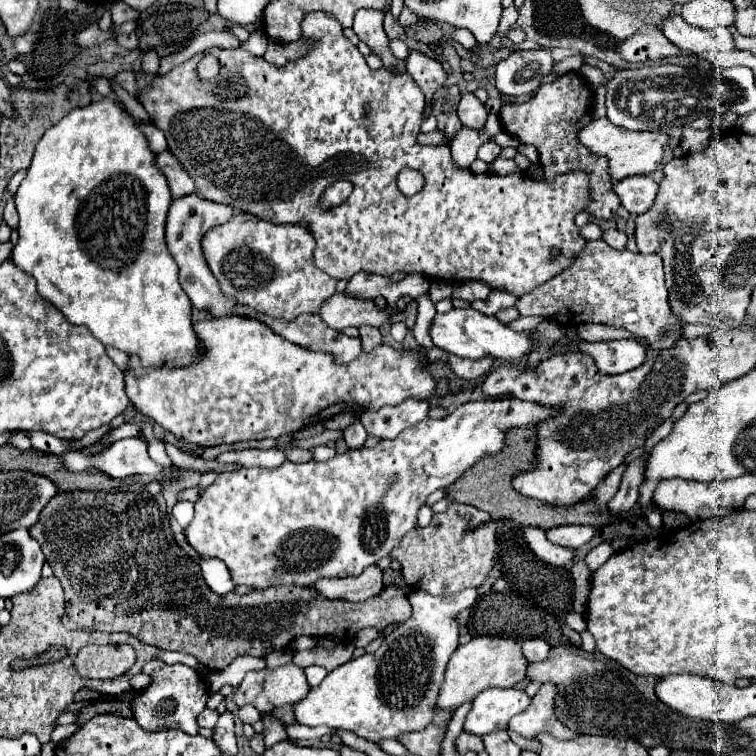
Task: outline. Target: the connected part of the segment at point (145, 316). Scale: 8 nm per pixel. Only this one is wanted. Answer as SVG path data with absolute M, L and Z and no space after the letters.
M104 97L102 101L90 103L88 107L72 109L60 123L56 123L54 127L50 127L44 133L44 137L36 145L32 165L28 167L28 175L24 177L24 181L18 187L16 209L20 215L20 227L18 227L18 243L12 253L14 253L16 267L30 273L38 281L38 293L44 299L48 299L52 305L56 305L70 323L86 325L92 331L92 335L96 339L100 339L104 345L112 345L128 355L132 355L132 353L140 355L144 365L170 365L170 367L176 365L176 367L180 367L182 361L186 361L186 359L190 359L194 363L194 359L200 355L200 341L196 339L196 333L192 331L192 317L190 317L192 303L190 303L188 295L184 295L184 291L178 283L178 265L166 249L164 227L166 227L168 209L172 205L172 193L168 187L168 179L158 169L154 159L156 159L156 155L150 151L144 133L140 131L140 127L134 123L134 119L126 113L126 109L120 103Z

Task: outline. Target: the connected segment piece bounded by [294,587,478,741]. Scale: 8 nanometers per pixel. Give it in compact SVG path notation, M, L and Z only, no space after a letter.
M468 587L460 593L442 595L442 597L428 595L426 591L410 593L410 603L414 605L412 617L404 621L400 627L396 627L394 631L390 631L376 653L362 655L358 659L348 661L346 665L336 667L332 673L324 677L324 681L318 687L310 689L308 695L294 705L296 723L308 727L326 725L326 727L346 729L368 741L398 739L398 735L402 733L424 729L430 721L436 725L448 723L452 715L448 711L436 711L434 703L440 691L440 683L444 679L448 659L458 647L458 623L454 617L462 609L468 609L476 599L478 599L478 587Z

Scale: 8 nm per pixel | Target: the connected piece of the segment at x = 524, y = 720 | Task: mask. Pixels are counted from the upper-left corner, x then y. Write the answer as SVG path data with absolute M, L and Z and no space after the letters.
M552 683L542 685L538 695L532 699L530 707L522 713L518 713L516 717L512 717L510 721L510 729L514 729L518 735L530 739L540 731L548 731L552 735L556 735L558 739L572 739L578 733L570 731L568 727L564 727L556 715L554 715L554 697L556 697L556 687L552 687Z

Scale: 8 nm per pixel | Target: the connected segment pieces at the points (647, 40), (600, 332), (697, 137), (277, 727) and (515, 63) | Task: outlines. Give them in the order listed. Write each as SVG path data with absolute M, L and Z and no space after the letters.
M642 27L636 31L634 37L622 41L618 45L618 53L624 55L630 63L644 63L654 59L666 59L666 57L678 57L680 49L668 39L664 39L662 31L658 27Z
M586 323L586 325L578 325L576 327L578 335L586 341L604 341L604 339L636 339L634 335L630 335L624 329L616 329L616 327L608 327L608 325L594 325L594 323Z
M686 125L682 129L682 149L684 153L692 153L692 151L700 151L704 147L708 147L708 139L712 137L712 129L692 129L690 125Z
M262 715L262 721L266 723L266 731L264 731L264 741L266 741L266 747L272 747L274 743L282 741L286 737L286 729L284 725L278 721L278 719L272 719L268 715Z
M548 49L514 51L496 65L496 89L502 95L528 95L538 89L544 75L550 73L554 59Z

